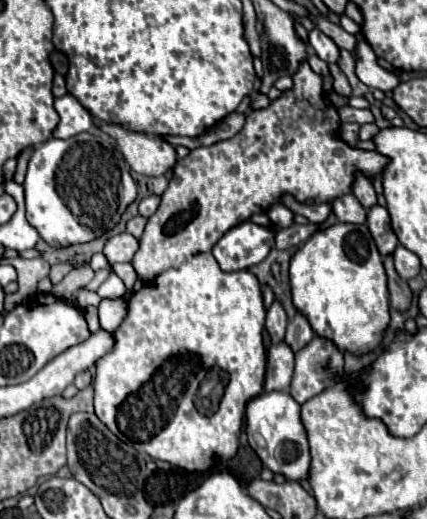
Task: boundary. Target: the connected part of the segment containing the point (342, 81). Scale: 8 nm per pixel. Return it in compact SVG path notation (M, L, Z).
M333 63L329 65L329 71L331 71L331 77L333 77L333 91L341 97L349 97L351 95L351 87L349 87L349 81L347 77L341 73L341 69Z

